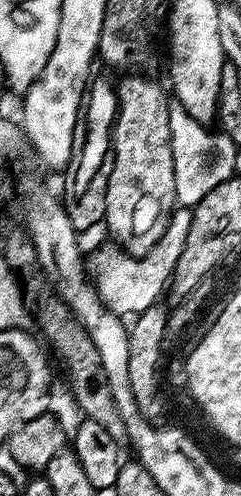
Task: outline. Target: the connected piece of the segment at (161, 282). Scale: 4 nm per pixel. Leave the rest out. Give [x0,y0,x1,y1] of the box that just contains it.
[88,209,190,317]

